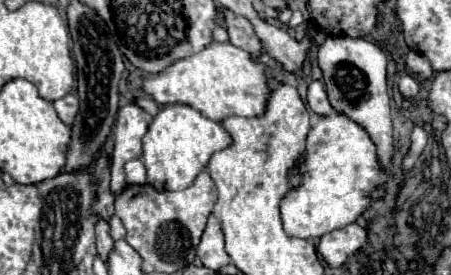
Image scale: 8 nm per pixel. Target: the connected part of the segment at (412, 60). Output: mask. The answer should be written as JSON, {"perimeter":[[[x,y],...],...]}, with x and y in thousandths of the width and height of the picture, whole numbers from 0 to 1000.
{"perimeter":[[[909,182],[900,200],[898,218],[900,240],[914,265],[918,265],[918,273],[931,273],[931,280],[940,280],[940,287],[958,280],[962,251],[958,251],[953,222],[949,222],[949,215],[945,215],[936,193]]]}

